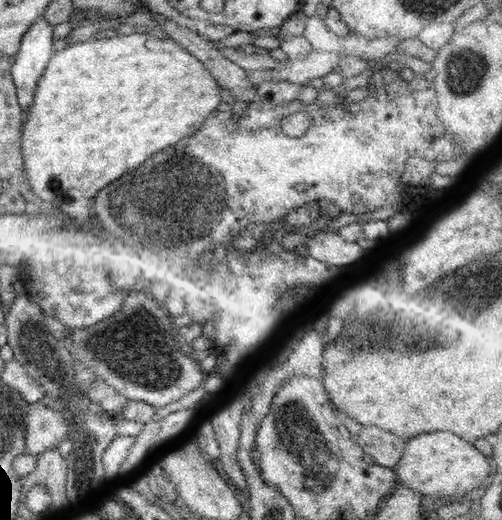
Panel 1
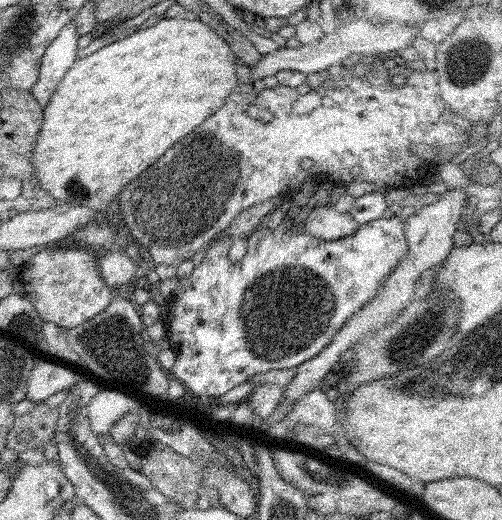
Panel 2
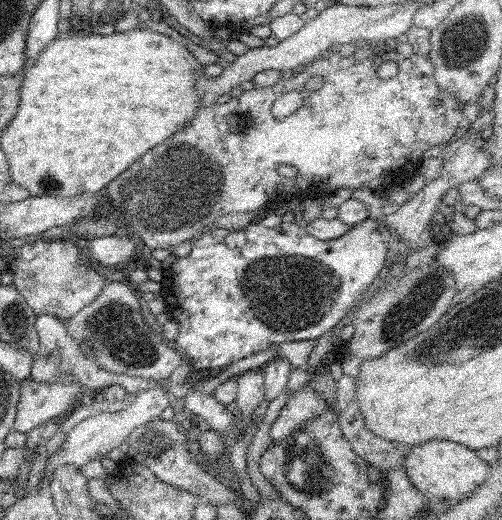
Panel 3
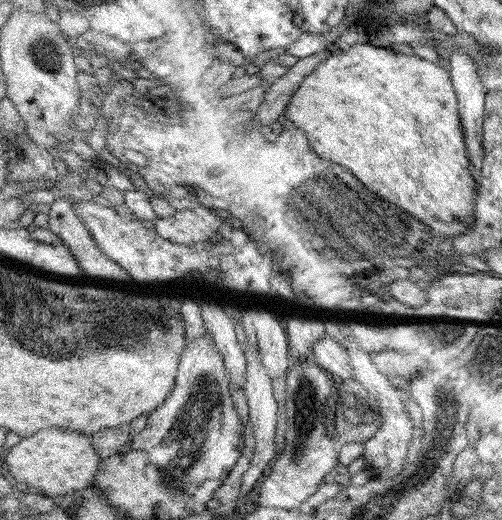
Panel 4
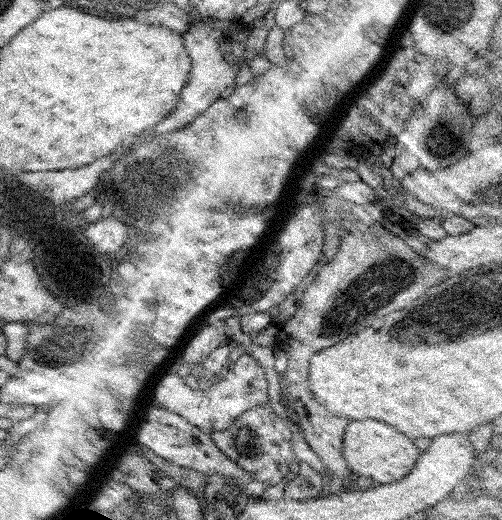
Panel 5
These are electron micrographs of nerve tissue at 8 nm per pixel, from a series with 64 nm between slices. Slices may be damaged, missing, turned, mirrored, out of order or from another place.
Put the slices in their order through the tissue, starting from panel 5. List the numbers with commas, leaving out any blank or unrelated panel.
5, 3, 2, 1, 4

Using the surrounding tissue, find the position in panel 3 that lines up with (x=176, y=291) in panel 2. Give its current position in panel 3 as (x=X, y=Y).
(x=176, y=267)

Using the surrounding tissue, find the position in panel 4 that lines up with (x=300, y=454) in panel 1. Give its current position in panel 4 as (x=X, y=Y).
(x=195, y=444)

